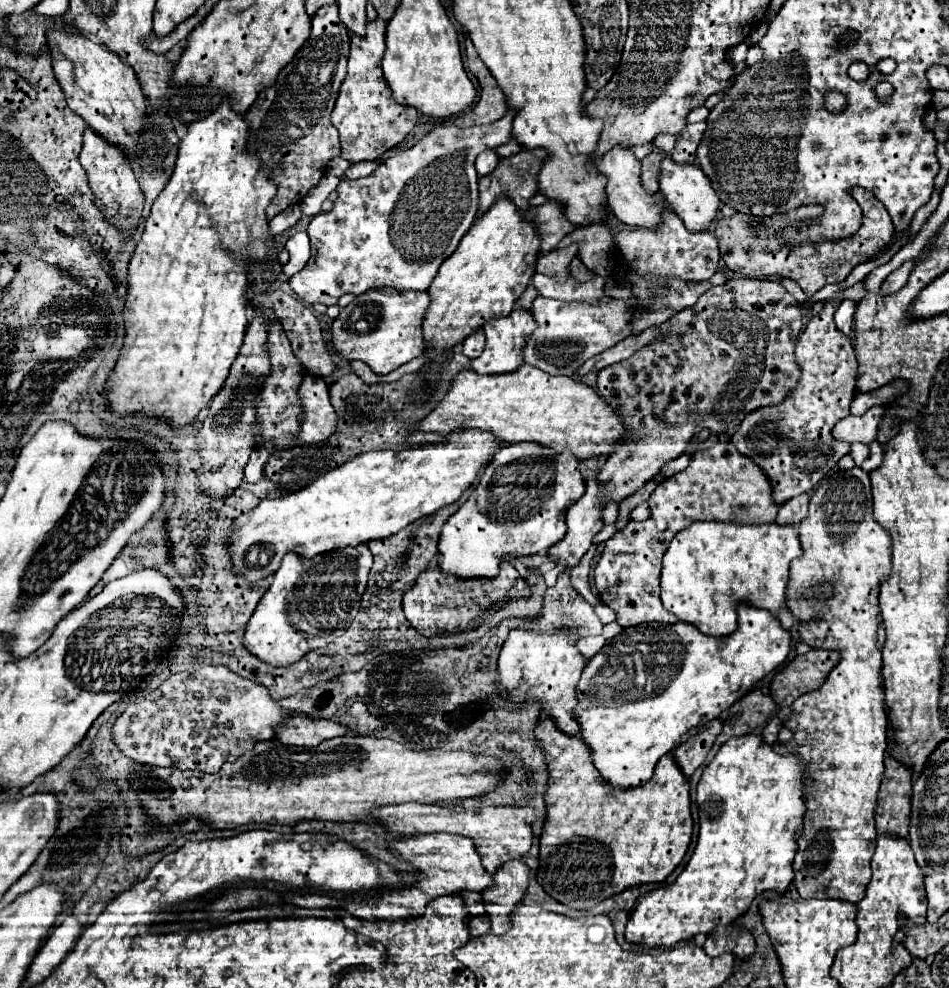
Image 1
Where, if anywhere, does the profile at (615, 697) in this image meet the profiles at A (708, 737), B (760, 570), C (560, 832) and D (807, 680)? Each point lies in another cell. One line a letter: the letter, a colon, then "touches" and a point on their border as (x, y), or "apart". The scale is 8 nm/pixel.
A: touches (678, 744)
B: touches (736, 620)
C: touches (604, 776)
D: touches (777, 668)

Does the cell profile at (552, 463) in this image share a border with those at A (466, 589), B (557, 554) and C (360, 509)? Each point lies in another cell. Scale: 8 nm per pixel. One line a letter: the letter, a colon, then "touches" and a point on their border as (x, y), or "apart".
A: touches (473, 577)
B: touches (565, 519)
C: touches (489, 461)

